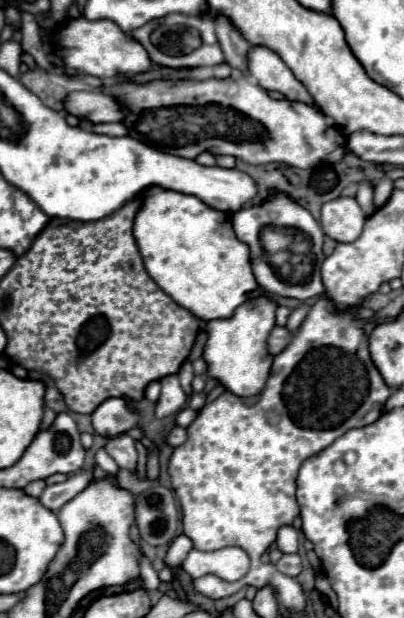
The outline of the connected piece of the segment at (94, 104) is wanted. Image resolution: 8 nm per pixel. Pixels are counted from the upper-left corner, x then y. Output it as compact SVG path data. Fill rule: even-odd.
M71 92L63 102L63 110L93 124L119 122L123 118L123 112L113 96L103 92Z

